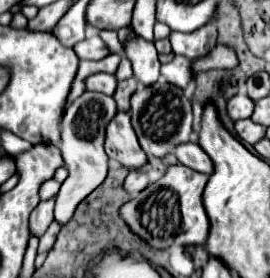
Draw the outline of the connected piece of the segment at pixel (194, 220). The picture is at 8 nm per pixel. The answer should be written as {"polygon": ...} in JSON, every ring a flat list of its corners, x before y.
{"polygon":[[183,164,171,166,159,182,151,184,131,202,127,202,121,208,121,216,131,226,131,230,153,248,169,248,173,244,203,244,209,234,209,218,201,200,207,180,207,174,199,174]]}

